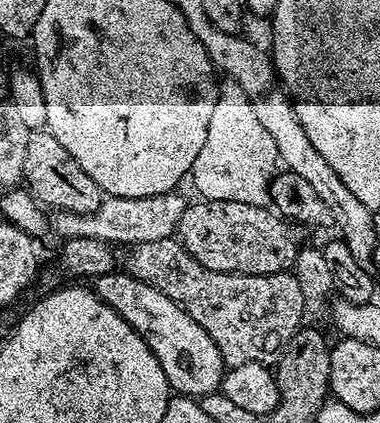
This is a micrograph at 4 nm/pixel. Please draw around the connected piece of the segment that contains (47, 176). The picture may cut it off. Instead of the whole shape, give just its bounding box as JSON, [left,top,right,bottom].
[24,129,102,214]

